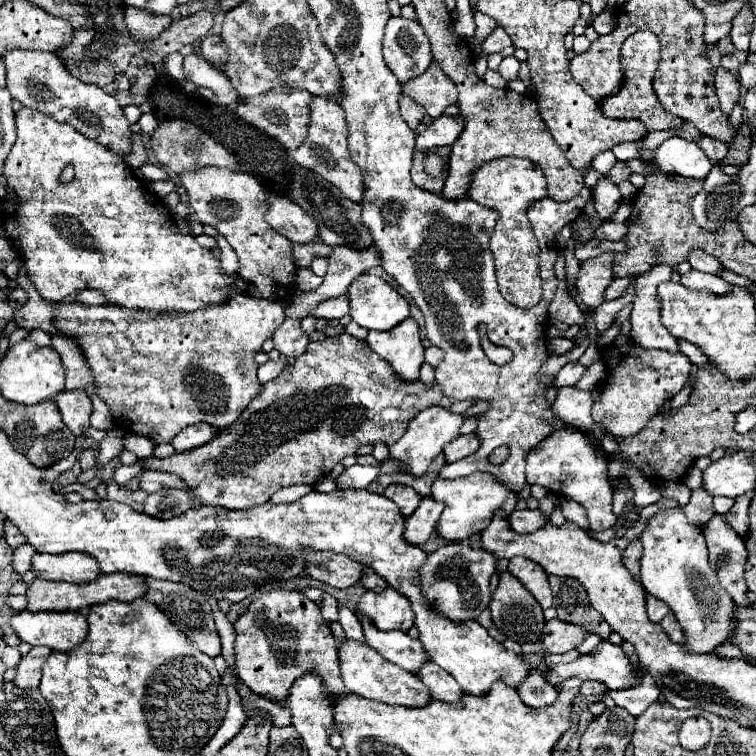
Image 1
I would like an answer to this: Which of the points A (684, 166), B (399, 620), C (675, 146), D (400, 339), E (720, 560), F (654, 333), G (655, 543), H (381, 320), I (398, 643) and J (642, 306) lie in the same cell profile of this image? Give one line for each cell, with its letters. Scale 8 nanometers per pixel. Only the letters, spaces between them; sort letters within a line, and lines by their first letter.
A C
B
D
E
F J
G
H
I

